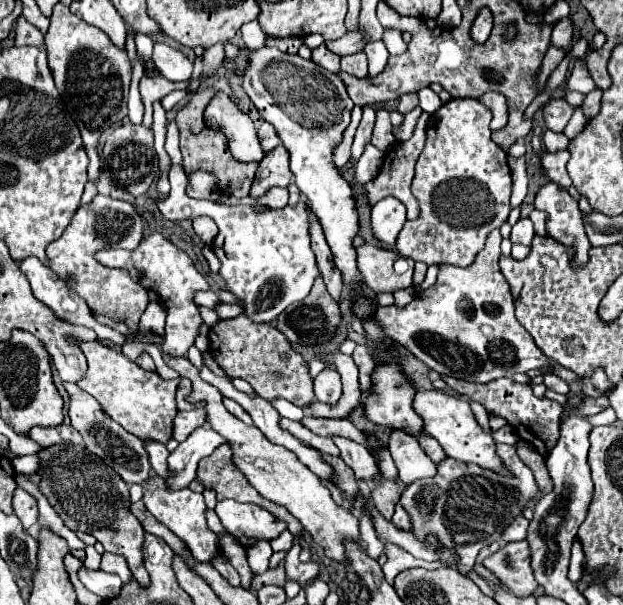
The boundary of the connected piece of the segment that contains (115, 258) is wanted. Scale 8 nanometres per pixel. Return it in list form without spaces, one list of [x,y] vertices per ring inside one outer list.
[[[161,233],[147,235],[135,251],[109,249],[109,251],[99,251],[95,257],[99,263],[103,263],[107,267],[127,269],[132,279],[143,285],[147,291],[157,289],[159,297],[167,303],[167,325],[165,325],[163,349],[169,355],[177,355],[177,357],[187,355],[189,347],[193,345],[193,339],[199,333],[199,325],[201,325],[197,305],[193,303],[193,293],[199,289],[203,289],[203,291],[209,289],[203,275],[197,273],[197,269],[193,267],[193,261]]]

